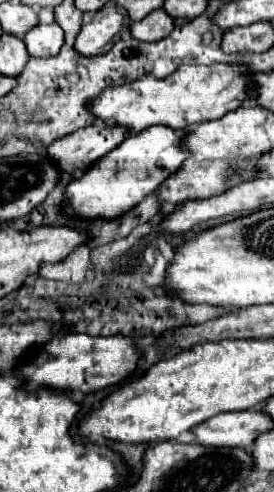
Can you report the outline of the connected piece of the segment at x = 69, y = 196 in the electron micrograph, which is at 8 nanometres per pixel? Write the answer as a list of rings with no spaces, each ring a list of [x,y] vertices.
[[[150,126],[140,134],[128,136],[116,150],[100,158],[80,180],[66,186],[66,200],[80,218],[118,218],[134,208],[142,198],[152,194],[170,174],[174,174],[190,150],[184,144],[188,130],[172,130],[168,126]]]

